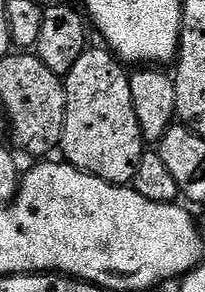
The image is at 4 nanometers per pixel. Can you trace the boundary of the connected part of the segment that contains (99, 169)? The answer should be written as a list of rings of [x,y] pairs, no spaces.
[[[90,46],[75,61],[71,73],[63,76],[67,113],[59,151],[72,167],[123,187],[132,184],[147,144],[135,117],[135,105],[131,105],[130,72],[112,51],[101,47]]]

